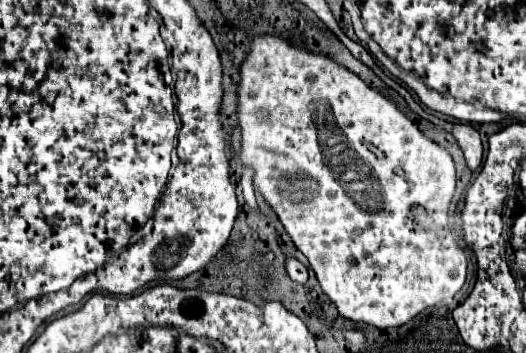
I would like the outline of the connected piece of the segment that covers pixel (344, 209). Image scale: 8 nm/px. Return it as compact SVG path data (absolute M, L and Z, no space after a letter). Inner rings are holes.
M267 33L253 37L251 51L241 63L239 75L241 81L237 87L237 119L241 129L241 165L253 169L253 185L277 213L295 247L309 259L309 265L315 271L323 293L337 307L339 315L349 317L357 323L373 325L377 329L401 327L427 307L433 307L439 301L453 297L463 287L467 273L467 257L463 247L451 237L451 229L447 223L457 183L455 163L447 149L425 137L417 129L417 125L397 109L393 101L365 85L365 81L361 81L355 73L351 73L331 57L325 57L323 53L311 53L305 47L293 47L283 37Z

